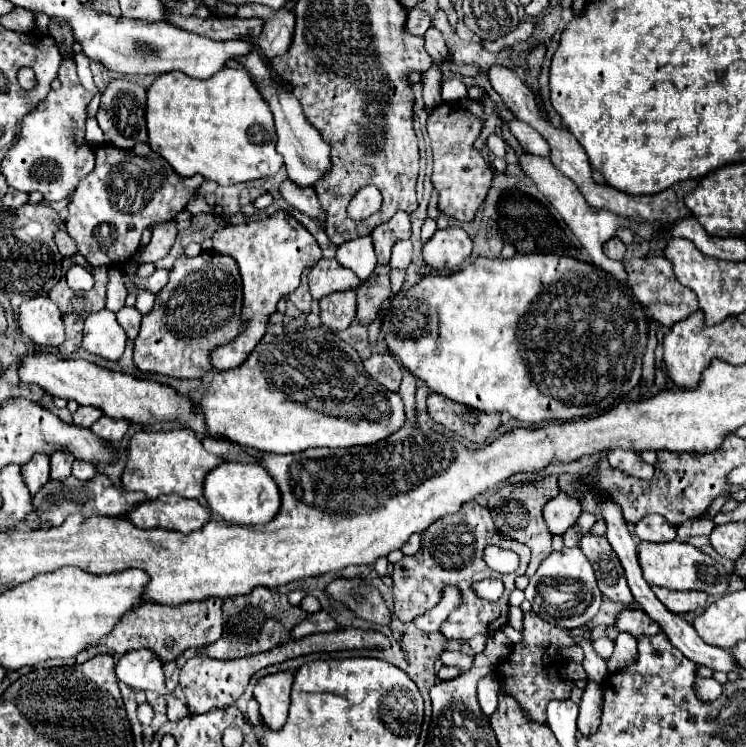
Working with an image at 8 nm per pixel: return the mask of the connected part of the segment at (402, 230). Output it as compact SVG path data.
M397 212L391 220L379 224L371 232L379 264L387 264L389 256L391 256L391 246L397 240L403 240L403 238L409 238L409 236L411 236L411 222L409 222L407 212Z

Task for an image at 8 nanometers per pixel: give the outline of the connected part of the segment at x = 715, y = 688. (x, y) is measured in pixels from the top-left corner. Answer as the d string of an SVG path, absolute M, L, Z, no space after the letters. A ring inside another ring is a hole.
M697 676L697 696L701 698L701 700L705 700L705 702L711 702L711 700L717 700L719 696L721 696L721 690L723 690L723 686L715 680L715 678L699 678Z

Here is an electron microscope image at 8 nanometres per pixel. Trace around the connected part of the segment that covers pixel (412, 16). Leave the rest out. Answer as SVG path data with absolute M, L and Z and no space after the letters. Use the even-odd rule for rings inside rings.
M411 10L407 14L407 22L405 22L405 32L411 36L423 36L425 30L431 26L431 18L427 12L423 10Z

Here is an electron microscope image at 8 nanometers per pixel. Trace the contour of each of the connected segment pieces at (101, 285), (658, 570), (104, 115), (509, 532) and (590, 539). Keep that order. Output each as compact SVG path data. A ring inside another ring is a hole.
M75 254L75 256L63 260L63 278L61 278L61 280L53 286L53 290L49 292L49 298L59 306L61 314L63 314L63 322L65 322L67 340L63 342L63 346L59 346L59 352L61 352L63 356L71 356L73 352L77 352L77 350L81 348L81 332L83 332L83 322L85 322L87 314L105 308L105 290L107 290L107 282L109 282L109 268L91 268L89 262L87 262L81 254ZM73 264L79 264L79 266L87 268L87 270L93 274L95 286L93 286L89 292L75 292L75 290L71 290L71 288L67 286L67 282L65 282L65 272L67 272Z
M679 540L663 542L663 544L639 542L637 552L639 552L639 564L643 568L643 576L647 578L649 584L663 586L669 590L703 590L715 596L723 596L729 588L729 574L723 568L723 564L687 542L679 542Z
M113 80L103 96L101 106L97 112L97 122L103 130L105 142L113 144L121 150L131 150L131 146L139 142L147 142L147 128L145 128L145 88L129 82L129 80Z
M547 476L547 478L539 478L539 480L523 484L523 486L507 484L507 486L499 488L489 498L489 510L491 510L491 516L493 516L493 522L495 522L497 530L503 536L513 538L515 542L525 544L531 550L531 562L529 562L527 572L525 572L525 576L529 576L529 578L535 574L541 560L547 558L553 552L553 546L551 546L551 536L553 534L549 532L549 528L543 520L543 506L557 494L559 494L557 476Z
M585 532L579 548L585 552L589 558L595 574L597 574L597 584L603 596L615 600L615 602L633 602L633 594L627 586L623 566L607 542L605 536L595 536L593 532Z

